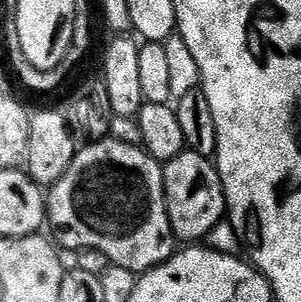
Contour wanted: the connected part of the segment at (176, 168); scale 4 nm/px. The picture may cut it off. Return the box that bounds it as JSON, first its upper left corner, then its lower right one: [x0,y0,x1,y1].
[163,151,227,242]

